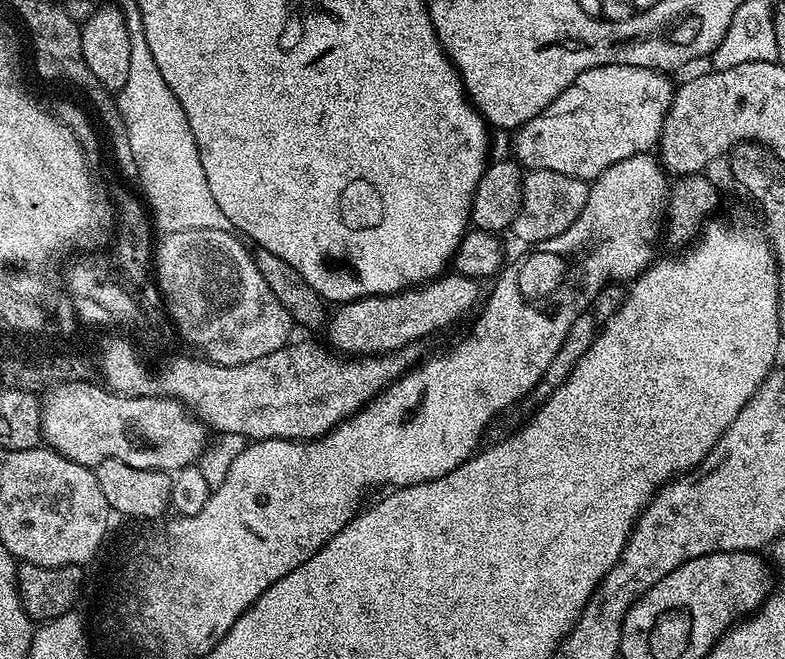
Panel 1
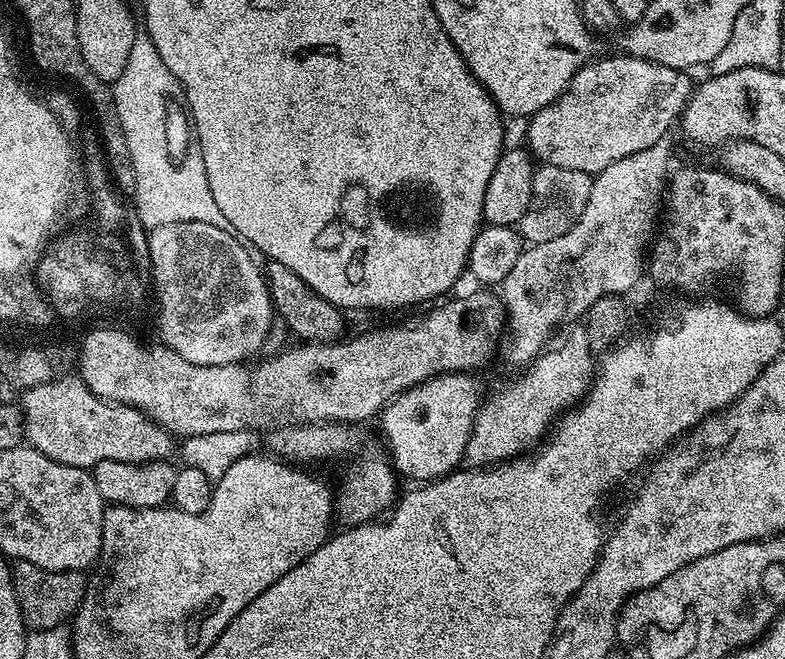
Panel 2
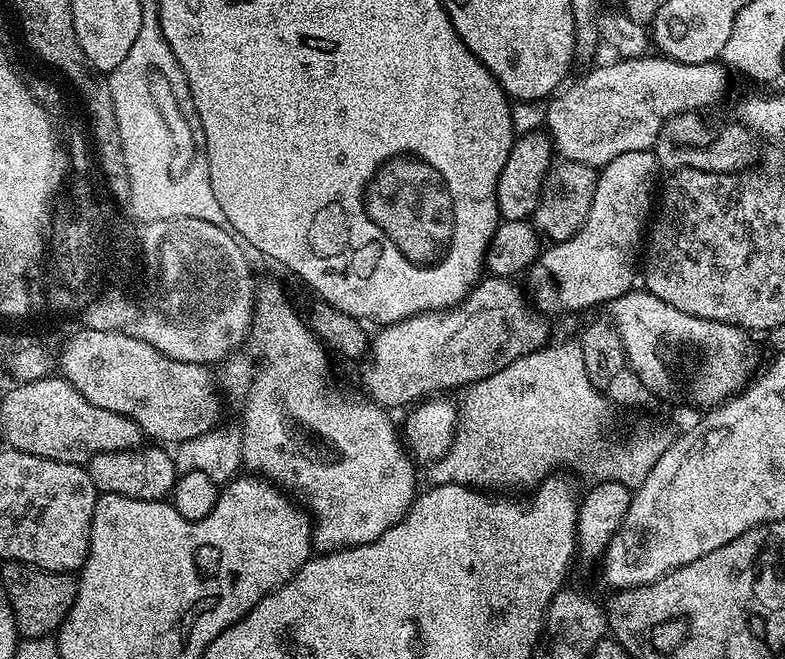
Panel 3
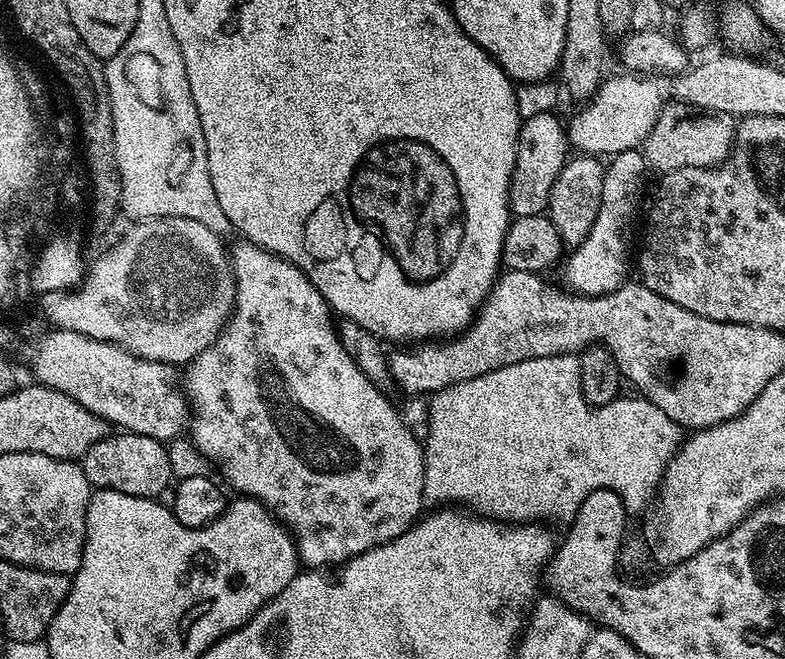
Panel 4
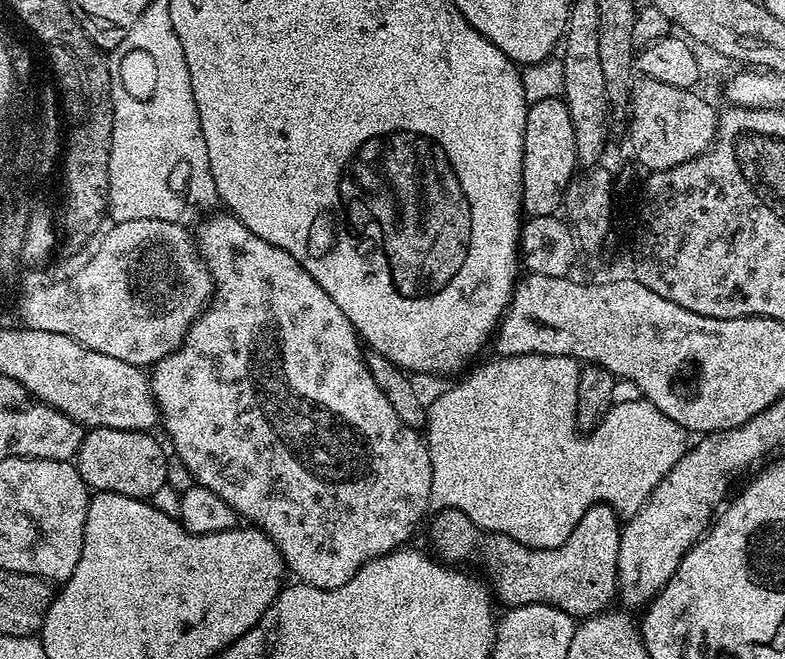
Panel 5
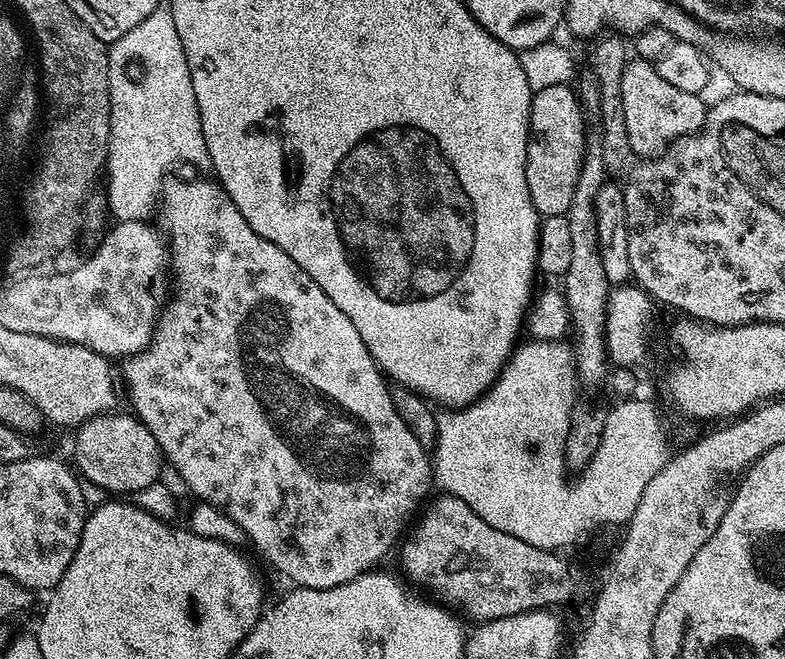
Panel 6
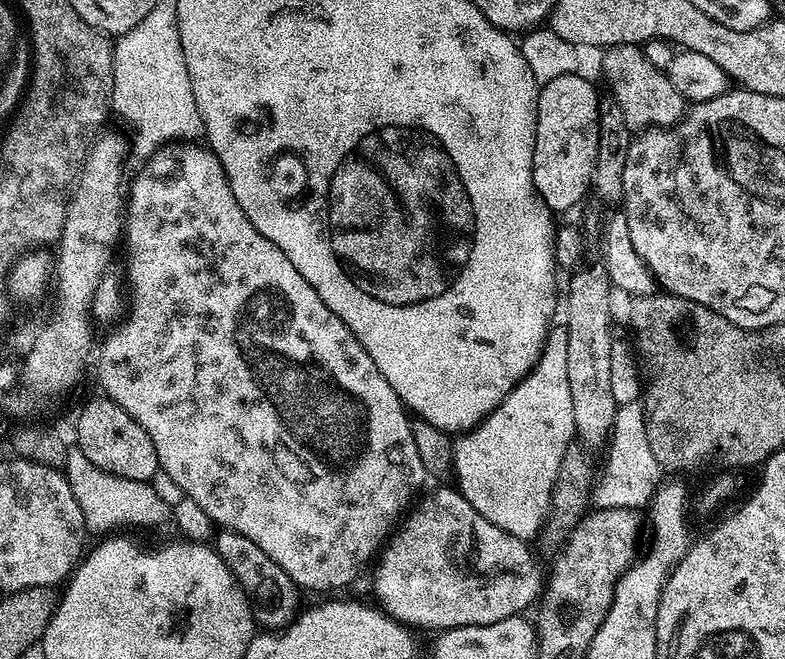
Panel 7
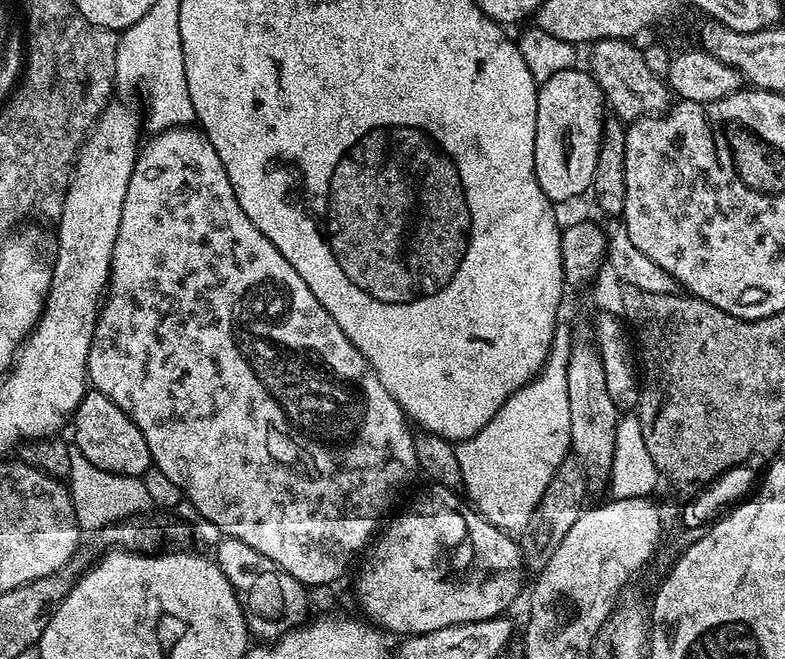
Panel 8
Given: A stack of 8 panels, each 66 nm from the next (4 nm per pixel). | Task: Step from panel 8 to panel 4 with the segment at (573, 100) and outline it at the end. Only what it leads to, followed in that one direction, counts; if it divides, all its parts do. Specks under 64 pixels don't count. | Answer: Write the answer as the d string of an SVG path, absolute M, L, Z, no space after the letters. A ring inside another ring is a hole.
M547 112L546 114L534 114L534 118L524 120L520 126L520 132L516 135L516 161L512 171L512 181L508 191L508 207L513 217L539 216L548 207L550 190L554 190L554 178L562 170L562 166L570 159L570 145L565 121L559 120L559 115Z

